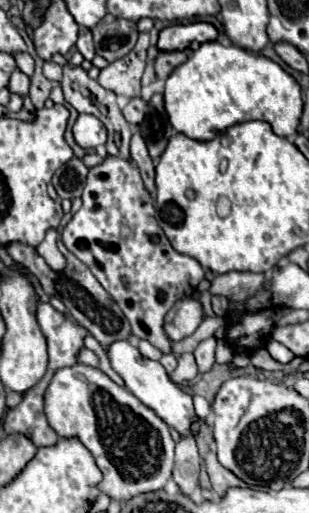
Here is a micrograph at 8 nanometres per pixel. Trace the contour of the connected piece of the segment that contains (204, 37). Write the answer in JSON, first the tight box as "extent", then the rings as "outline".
{"extent":[158,23,218,51],"outline":[[[177,23],[164,27],[158,35],[160,51],[196,51],[202,43],[214,41],[218,31],[210,23]]]}

